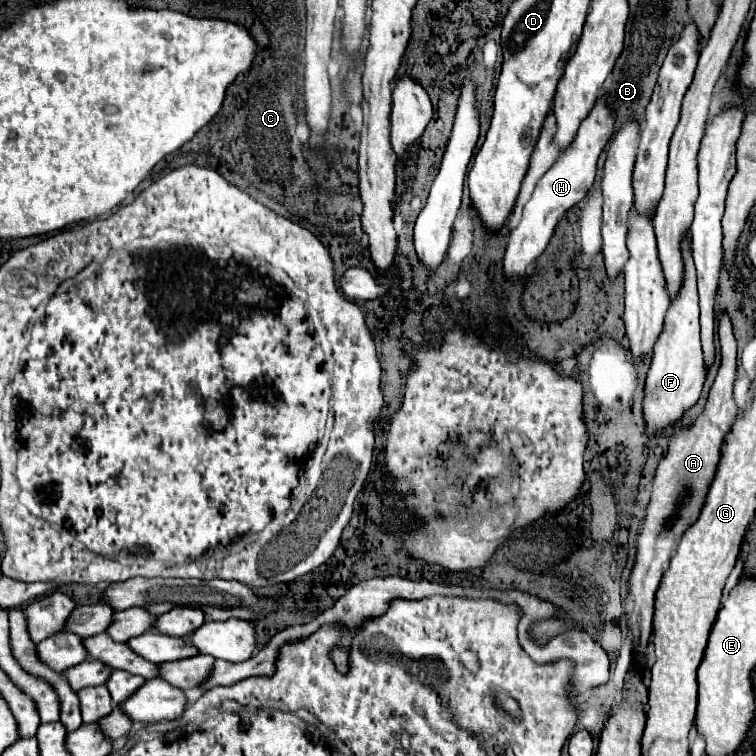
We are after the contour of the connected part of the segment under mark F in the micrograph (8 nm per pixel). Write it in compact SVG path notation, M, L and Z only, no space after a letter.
M685 234L683 242L683 282L679 296L671 298L669 312L665 316L665 328L661 330L661 336L657 338L657 344L653 348L653 362L651 370L647 374L645 384L645 400L643 400L643 414L647 432L659 434L667 426L681 420L681 416L699 400L703 382L705 382L705 360L701 350L701 338L699 338L699 304L697 304L697 286L695 286L695 266L691 258L691 238Z

